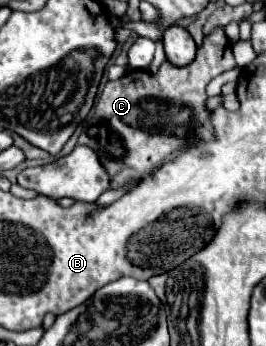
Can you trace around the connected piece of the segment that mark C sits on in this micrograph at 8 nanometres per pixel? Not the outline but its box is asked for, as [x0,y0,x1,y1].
[79,27,233,189]

